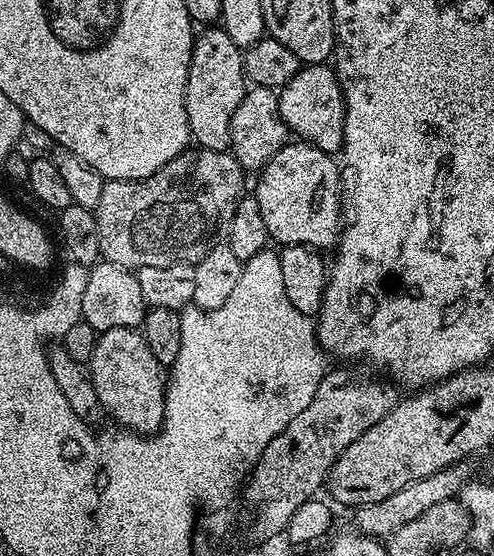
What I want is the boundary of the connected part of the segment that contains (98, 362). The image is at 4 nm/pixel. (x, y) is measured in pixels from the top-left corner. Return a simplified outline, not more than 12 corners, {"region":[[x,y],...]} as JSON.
{"region":[[108,328],[88,363],[119,427],[162,428],[164,382],[141,329]]}

